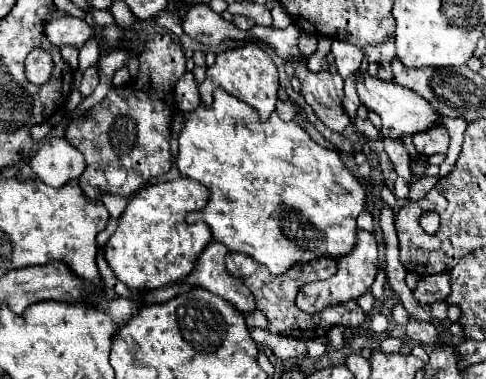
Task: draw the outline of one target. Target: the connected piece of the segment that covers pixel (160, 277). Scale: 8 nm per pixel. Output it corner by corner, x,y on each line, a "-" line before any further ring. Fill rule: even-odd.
189,178
151,184
127,202
115,234
105,244
105,260
115,276
131,290
161,288
191,274
197,256
211,242
211,230
203,222
187,224
185,214
207,204
209,190

